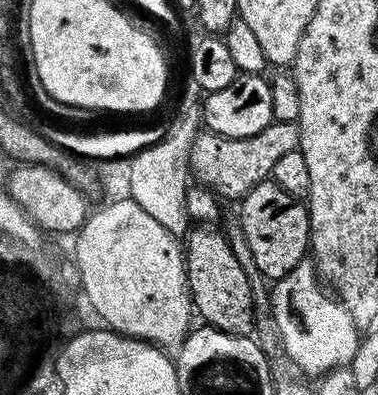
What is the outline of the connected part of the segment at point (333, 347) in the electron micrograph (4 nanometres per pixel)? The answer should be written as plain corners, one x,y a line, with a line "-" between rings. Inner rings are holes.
312,260
301,261
295,267
295,271
287,271
271,285
272,319
278,334
281,337
282,346
291,359
299,363
299,367
309,379
317,379
322,375
330,373
333,369
344,369
352,366
355,359
355,351
359,347
362,334
359,332
356,323
351,319
340,301
332,292
327,291
323,284
316,265

